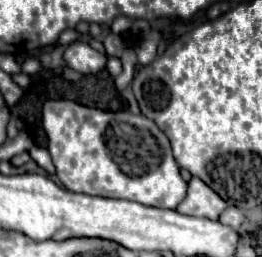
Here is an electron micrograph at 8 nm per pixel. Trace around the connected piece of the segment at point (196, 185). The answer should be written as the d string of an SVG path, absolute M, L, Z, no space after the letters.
M195 176L187 182L187 196L177 206L181 214L191 214L197 218L211 218L211 220L215 220L225 208L227 208L227 202L223 202L203 180Z

